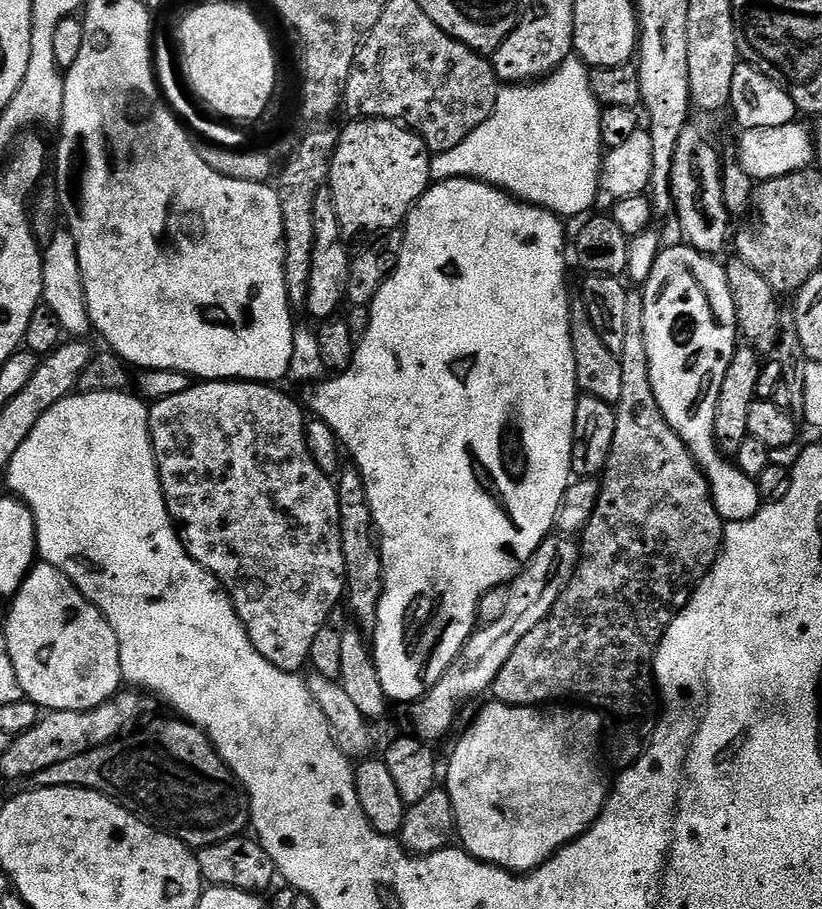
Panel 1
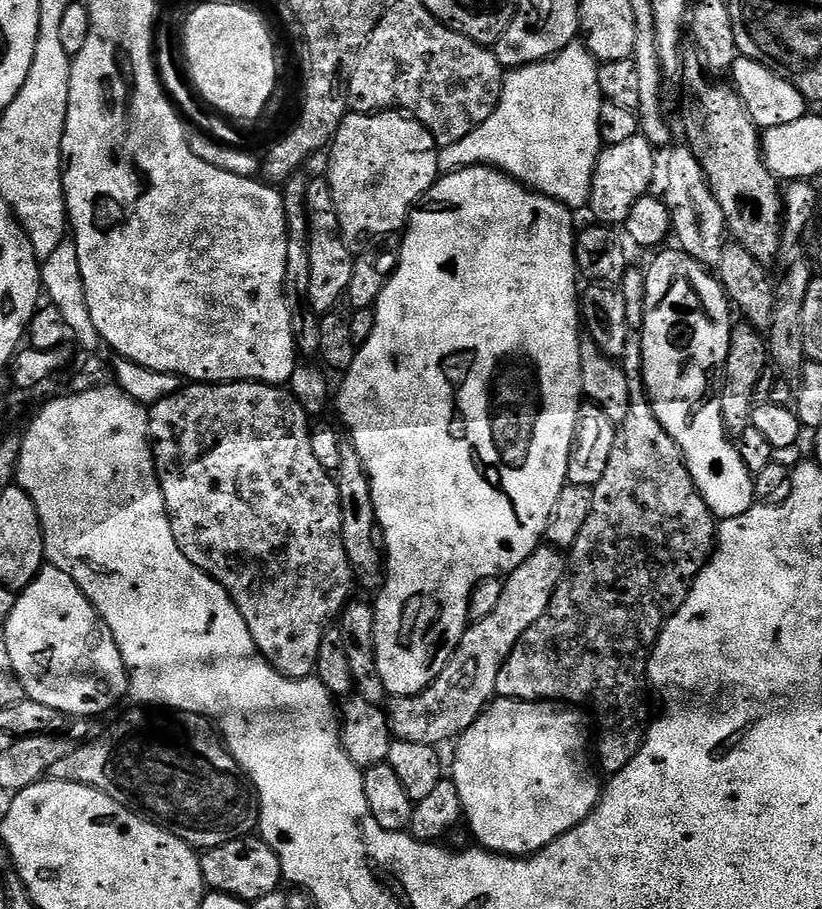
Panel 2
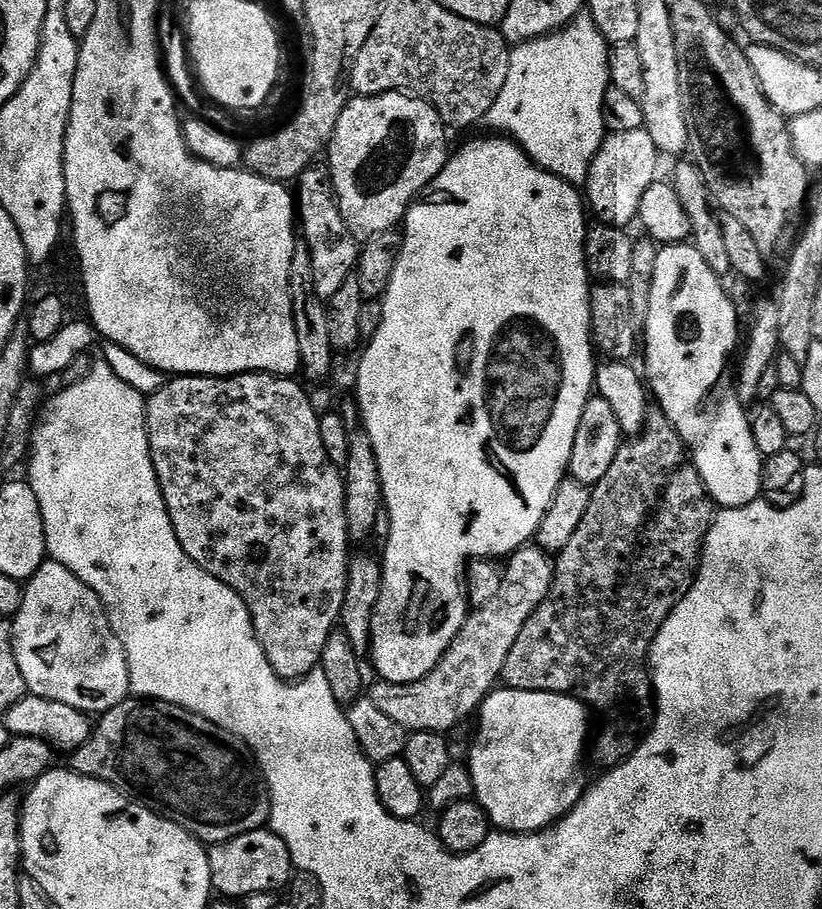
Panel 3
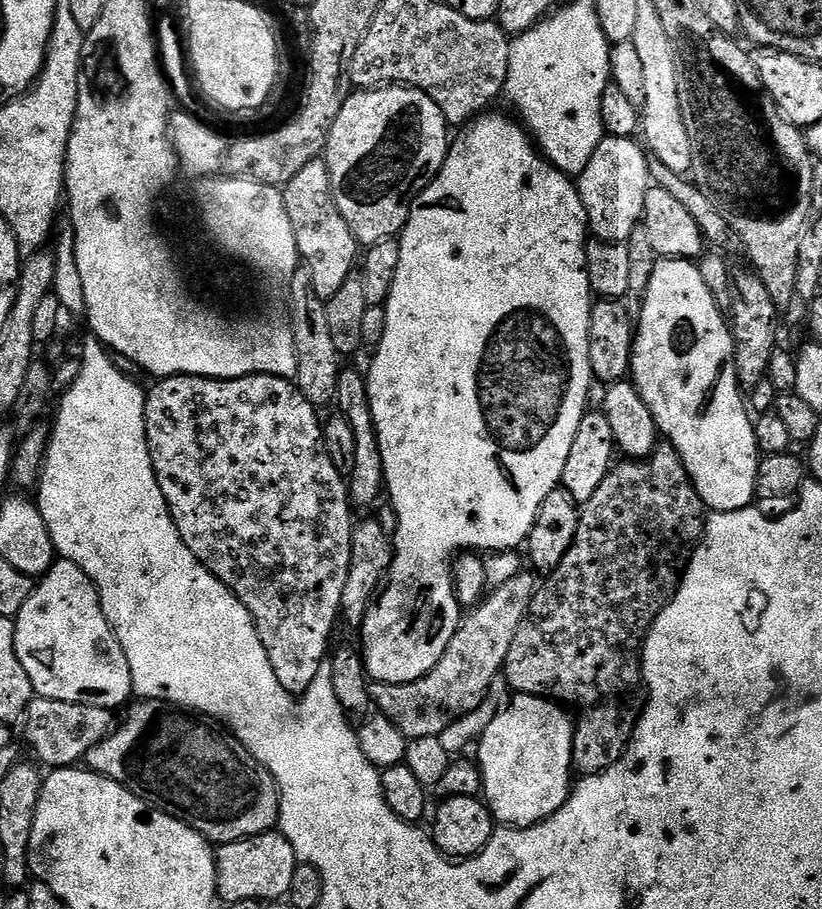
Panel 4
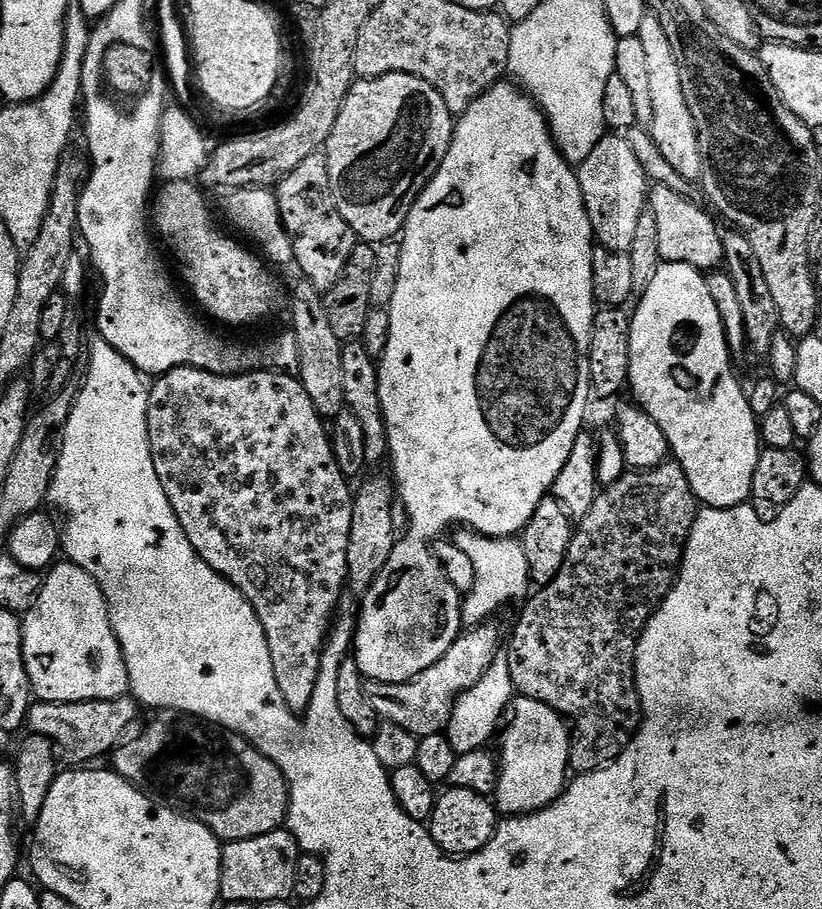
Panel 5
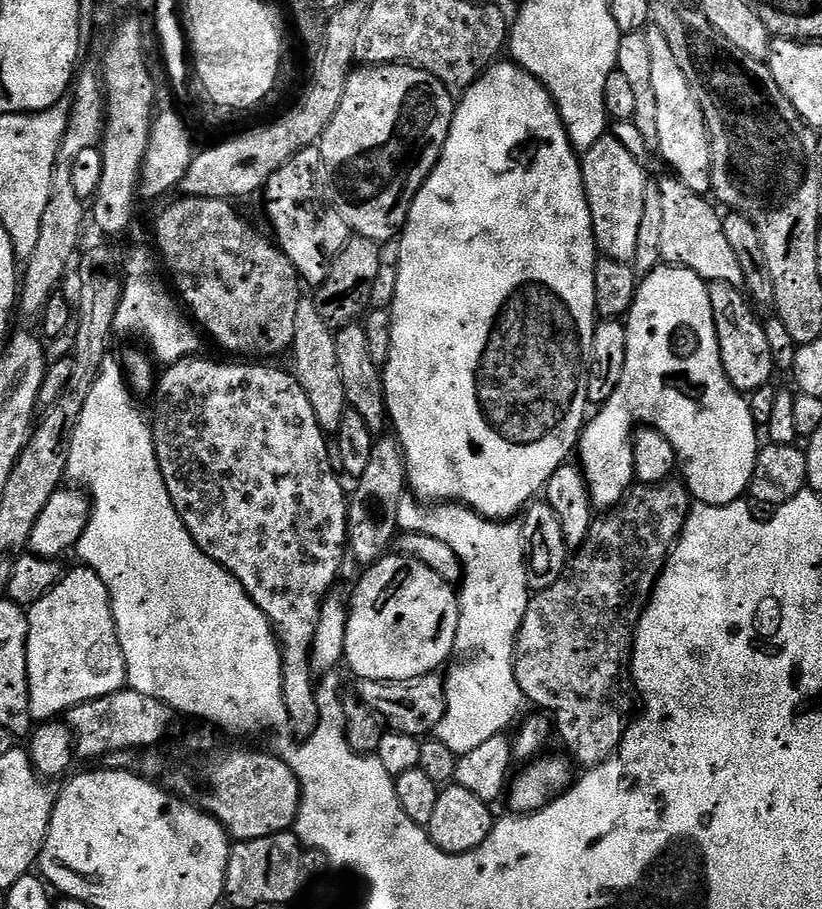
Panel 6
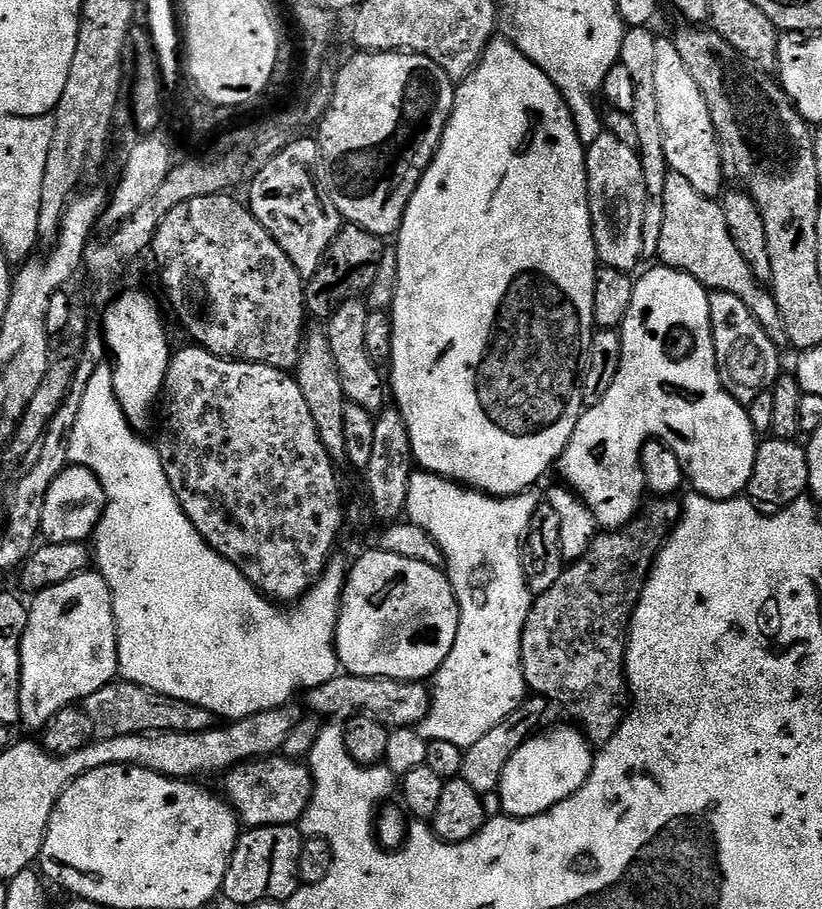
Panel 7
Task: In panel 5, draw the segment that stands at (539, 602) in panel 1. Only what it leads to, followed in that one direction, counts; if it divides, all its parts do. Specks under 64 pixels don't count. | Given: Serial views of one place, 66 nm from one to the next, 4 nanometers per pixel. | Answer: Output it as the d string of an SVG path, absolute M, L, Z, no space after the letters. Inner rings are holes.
M485 622L461 631L460 636L450 646L450 650L446 650L446 654L442 658L438 658L438 662L434 662L434 666L430 666L430 670L422 670L422 674L415 676L413 680L398 682L397 684L371 681L367 685L366 691L370 698L370 706L374 706L374 710L379 714L381 721L402 726L402 730L410 730L410 734L414 734L417 738L441 735L448 727L457 698L466 690L474 687L482 678L482 674L486 674L486 670L490 670L490 666L498 658L499 652L496 651L499 648L501 651L502 640L500 644L500 632L494 625L495 623Z

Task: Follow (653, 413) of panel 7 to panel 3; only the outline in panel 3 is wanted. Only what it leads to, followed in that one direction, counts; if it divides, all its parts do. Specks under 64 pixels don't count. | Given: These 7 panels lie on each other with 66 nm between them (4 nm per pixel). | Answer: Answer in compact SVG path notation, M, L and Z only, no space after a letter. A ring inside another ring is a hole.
M691 243L670 244L660 248L658 254L658 262L654 262L654 278L652 279L652 289L650 290L650 310L646 322L642 326L642 356L644 352L644 364L648 367L648 376L646 372L646 384L650 389L651 395L654 397L655 403L664 412L664 417L676 427L676 433L683 440L685 449L690 453L691 463L694 465L695 471L700 473L700 481L704 484L713 505L725 508L744 508L747 504L757 503L762 496L762 485L764 482L764 460L760 455L758 446L752 437L752 426L750 416L745 405L739 400L730 398L730 392L724 388L716 388L720 384L720 379L724 376L724 371L729 371L730 360L728 364L728 355L735 353L738 348L738 308L734 303L728 301L728 296L724 293L721 277L716 276L710 270L710 266L706 266L706 262L702 258L702 254L698 254L698 250Z

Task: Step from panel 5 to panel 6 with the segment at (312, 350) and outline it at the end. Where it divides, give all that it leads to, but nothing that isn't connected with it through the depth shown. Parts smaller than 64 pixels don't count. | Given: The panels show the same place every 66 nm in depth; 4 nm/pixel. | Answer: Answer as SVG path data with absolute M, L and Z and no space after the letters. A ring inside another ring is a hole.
M301 299L298 315L294 318L296 333L290 349L290 357L296 363L294 375L302 386L306 398L310 398L310 406L314 406L314 418L318 418L325 433L335 434L340 431L340 423L344 415L350 411L346 390L342 386L342 373L338 371L338 346L336 332L318 314L315 299Z

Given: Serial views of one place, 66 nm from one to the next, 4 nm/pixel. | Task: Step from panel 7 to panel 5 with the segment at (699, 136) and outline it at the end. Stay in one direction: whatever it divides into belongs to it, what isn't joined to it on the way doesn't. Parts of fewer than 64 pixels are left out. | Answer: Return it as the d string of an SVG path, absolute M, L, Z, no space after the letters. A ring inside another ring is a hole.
M651 14L642 22L639 37L646 49L650 95L654 97L654 118L650 125L654 142L658 150L662 150L666 162L670 162L670 166L674 166L674 170L678 170L682 178L699 181L704 174L704 159L690 106L686 104L686 98L682 94L682 74L678 74L678 58L674 58L674 46L670 46L670 38L666 38L662 22L658 22L658 18Z

